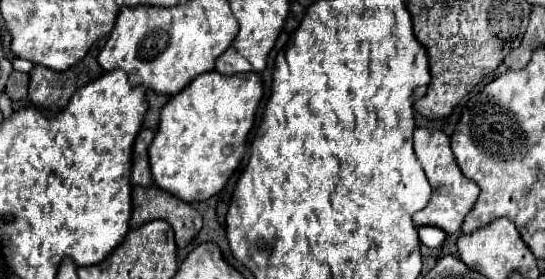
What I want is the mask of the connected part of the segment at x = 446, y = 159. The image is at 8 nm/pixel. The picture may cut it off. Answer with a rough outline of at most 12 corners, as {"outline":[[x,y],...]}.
{"outline":[[414,131],[432,199],[412,217],[458,233],[480,187],[462,175],[442,131]]}

